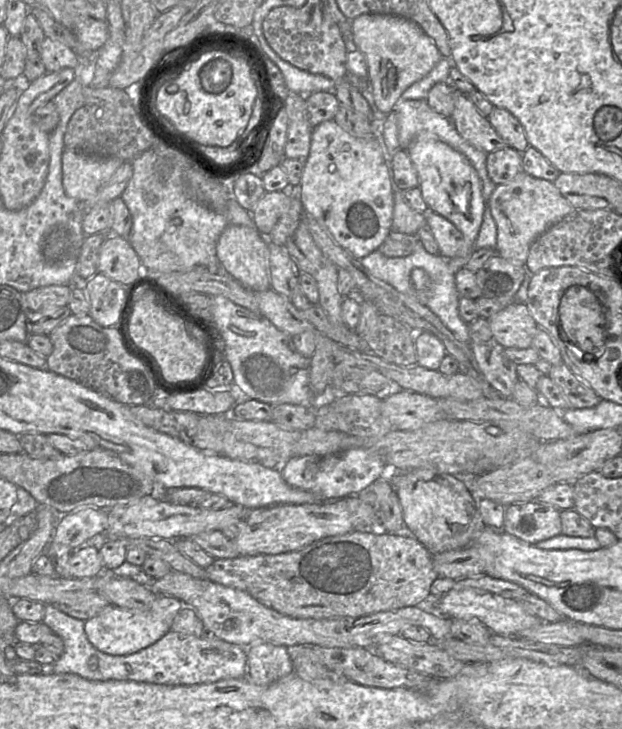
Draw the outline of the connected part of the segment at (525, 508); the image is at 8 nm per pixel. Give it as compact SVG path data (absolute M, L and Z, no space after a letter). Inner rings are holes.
M537 500L506 506L501 530L536 544L562 533L560 510Z

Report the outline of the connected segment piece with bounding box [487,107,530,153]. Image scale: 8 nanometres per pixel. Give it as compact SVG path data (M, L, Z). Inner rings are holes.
M494 107L487 118L508 147L523 153L530 146L524 126L508 110Z

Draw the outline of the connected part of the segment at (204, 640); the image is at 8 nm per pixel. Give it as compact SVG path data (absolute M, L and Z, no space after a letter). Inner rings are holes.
M46 605L42 623L46 624L54 634L60 637L64 645L63 651L58 656L58 659L50 665L44 665L44 671L42 673L72 673L92 681L135 681L176 686L205 684L225 679L236 679L245 677L247 672L247 647L228 643L208 633L203 637L196 637L169 631L161 639L138 652L129 655L115 656L98 651L89 642L84 631L85 621L73 618L53 605Z

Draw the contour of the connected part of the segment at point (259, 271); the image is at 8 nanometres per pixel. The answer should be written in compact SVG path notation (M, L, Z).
M227 225L218 238L216 256L222 269L253 291L270 289L270 261L267 240L254 228Z

